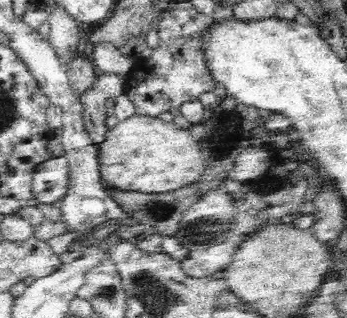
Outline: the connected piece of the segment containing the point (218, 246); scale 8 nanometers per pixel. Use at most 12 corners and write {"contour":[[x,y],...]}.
{"contour":[[247,234],[221,243],[188,245],[180,261],[192,278],[209,277],[233,262]]}

